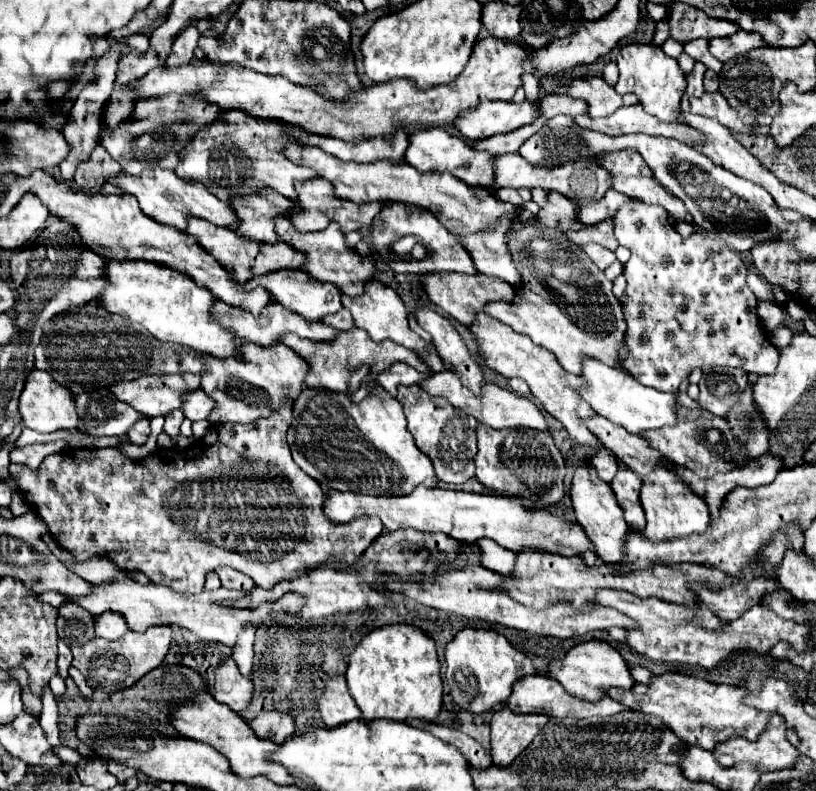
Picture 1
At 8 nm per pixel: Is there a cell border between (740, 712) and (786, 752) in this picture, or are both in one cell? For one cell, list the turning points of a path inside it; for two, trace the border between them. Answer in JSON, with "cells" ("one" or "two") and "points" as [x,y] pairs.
{"cells":"two","points":[[713,751],[719,744],[726,743],[732,737],[757,741],[766,731],[767,724],[772,720],[772,713]]}

